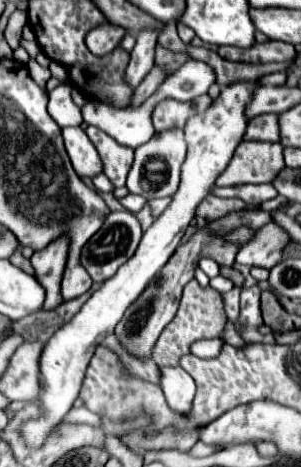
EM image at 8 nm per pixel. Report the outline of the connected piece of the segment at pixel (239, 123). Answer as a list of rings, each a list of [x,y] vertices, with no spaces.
[[[234,82],[222,88],[220,96],[212,100],[210,108],[202,114],[196,114],[190,118],[184,126],[184,136],[188,144],[186,162],[182,164],[182,180],[178,192],[172,196],[170,206],[154,220],[154,224],[144,232],[140,246],[136,254],[120,266],[120,270],[108,278],[82,306],[82,310],[66,322],[44,346],[42,358],[40,358],[40,380],[44,384],[42,394],[42,416],[38,420],[30,420],[24,424],[22,434],[26,444],[30,446],[42,446],[42,442],[48,438],[48,432],[58,424],[64,414],[72,408],[74,400],[78,398],[88,362],[96,350],[96,346],[110,334],[114,334],[116,324],[122,320],[126,308],[142,294],[142,290],[150,284],[150,280],[162,270],[162,266],[168,262],[168,258],[174,254],[174,250],[180,246],[180,240],[190,224],[190,220],[196,214],[198,204],[210,194],[216,178],[226,170],[230,164],[236,146],[242,142],[242,136],[248,126],[246,118],[246,106],[250,102],[252,92],[260,88],[260,82]]]

